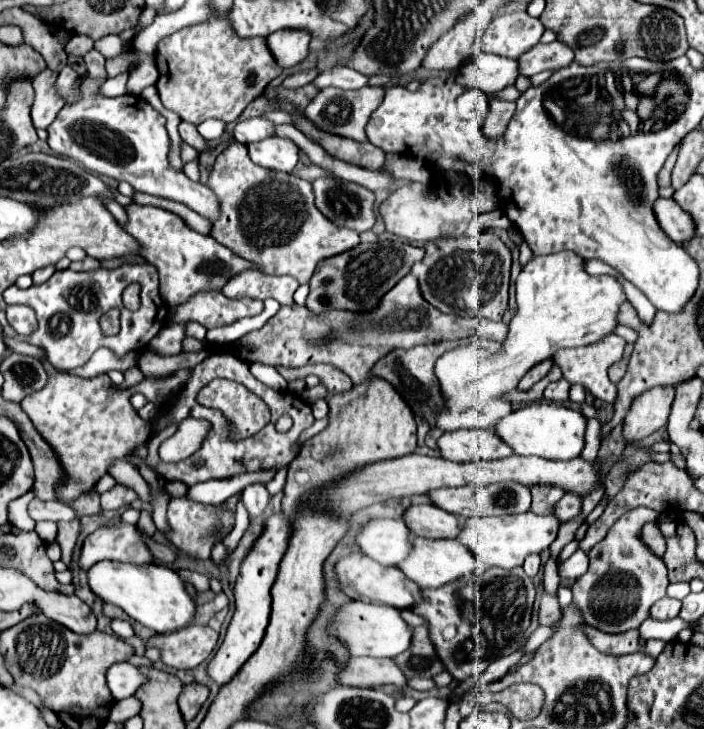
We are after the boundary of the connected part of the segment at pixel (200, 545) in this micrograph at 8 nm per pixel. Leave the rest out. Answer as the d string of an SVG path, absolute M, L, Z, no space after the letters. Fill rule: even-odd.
M183 496L183 498L171 498L167 508L167 522L169 522L169 530L165 532L165 538L171 544L175 544L181 554L187 554L195 562L205 562L211 558L213 546L223 542L223 538L233 530L235 514L229 510L221 510L219 506L201 504Z

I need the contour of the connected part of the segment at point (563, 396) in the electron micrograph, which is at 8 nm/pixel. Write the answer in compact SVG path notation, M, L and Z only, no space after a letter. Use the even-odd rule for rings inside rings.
M565 378L557 380L557 382L551 382L547 388L545 388L545 394L543 398L549 400L549 402L565 402L569 400L569 382Z

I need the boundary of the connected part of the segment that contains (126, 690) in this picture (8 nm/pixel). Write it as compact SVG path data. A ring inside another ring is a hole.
M129 662L113 664L107 672L107 684L115 700L133 696L139 690L139 686L143 686L145 682L147 682L147 676Z

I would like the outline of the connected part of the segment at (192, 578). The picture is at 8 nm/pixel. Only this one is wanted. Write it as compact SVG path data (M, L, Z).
M177 570L179 576L185 576L185 580L189 580L197 592L207 592L209 590L209 580L205 576L201 576L199 572L191 572L191 570Z

